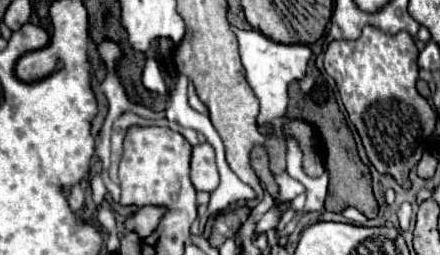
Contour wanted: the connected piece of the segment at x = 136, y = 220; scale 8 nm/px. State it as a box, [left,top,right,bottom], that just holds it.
[124,207,164,239]

